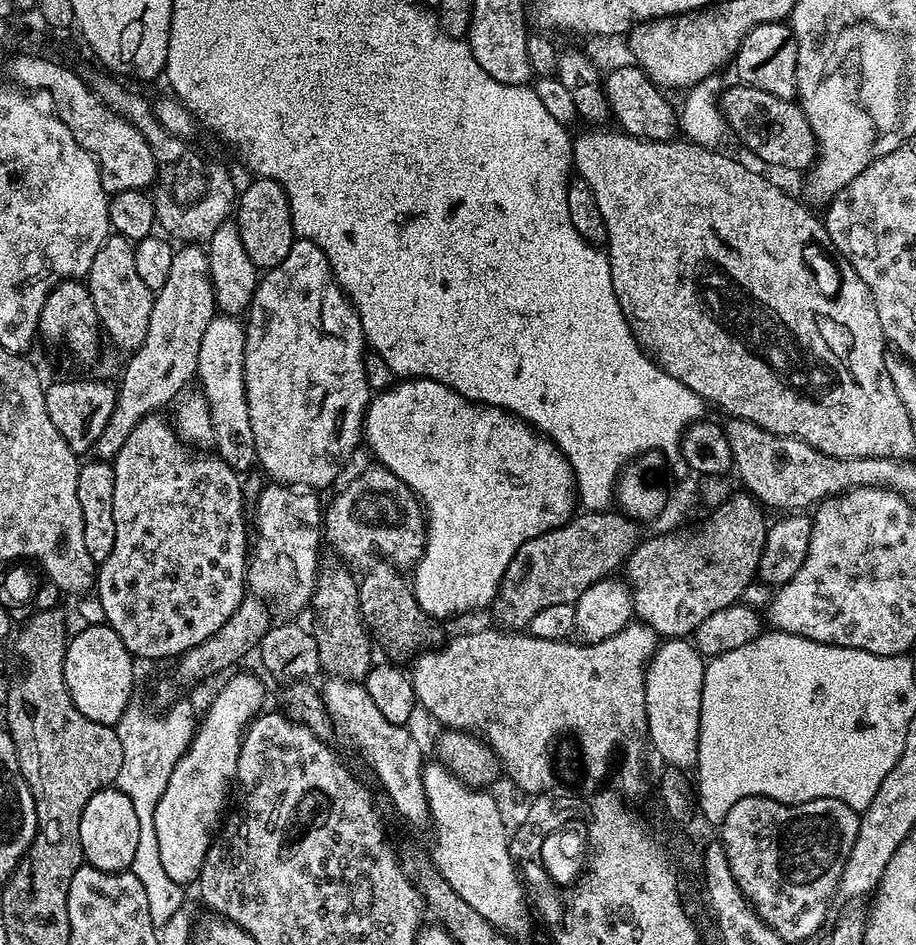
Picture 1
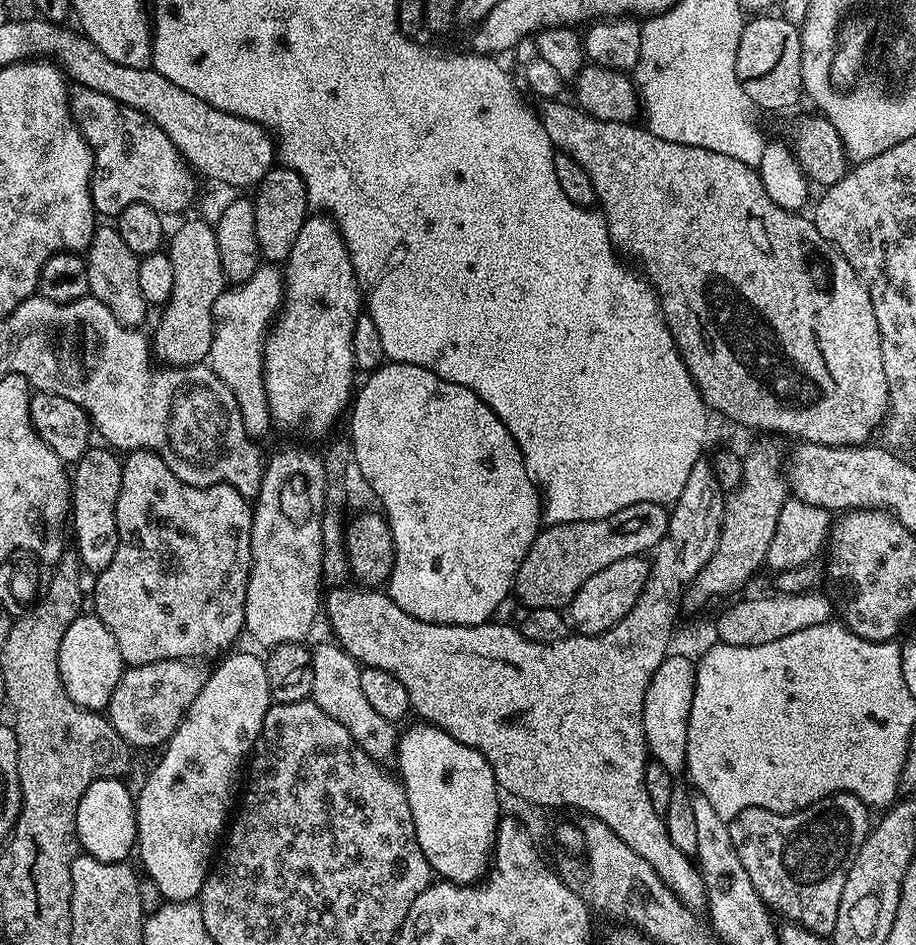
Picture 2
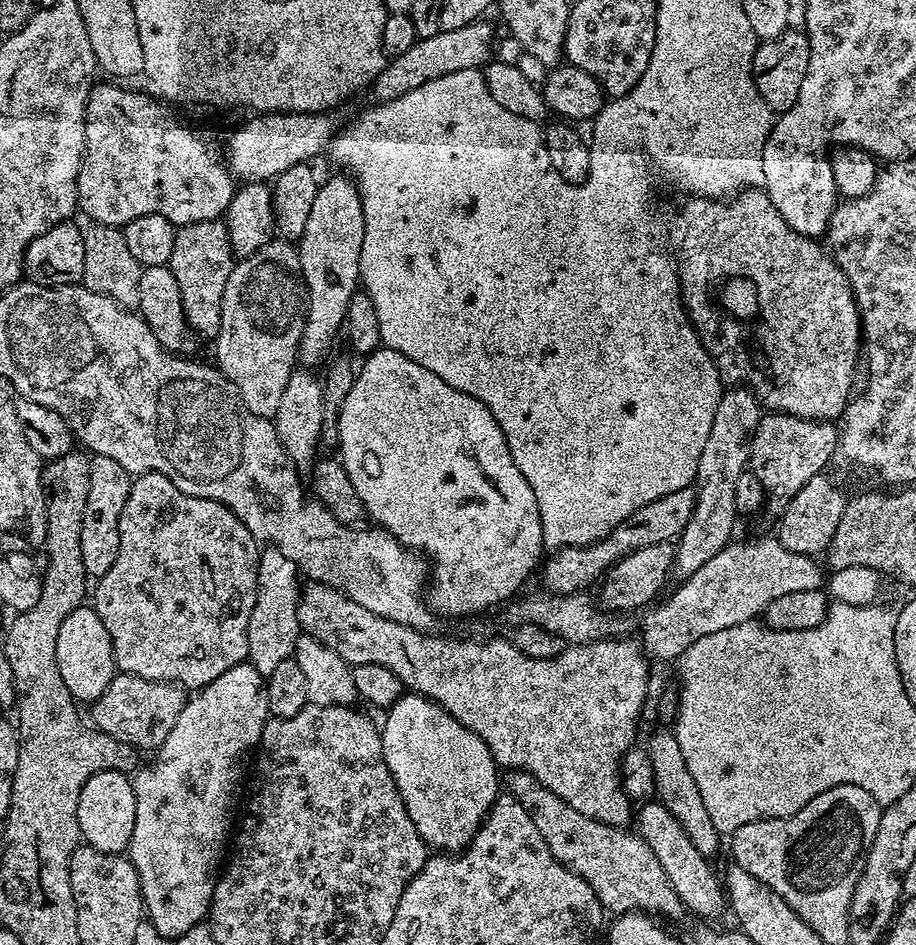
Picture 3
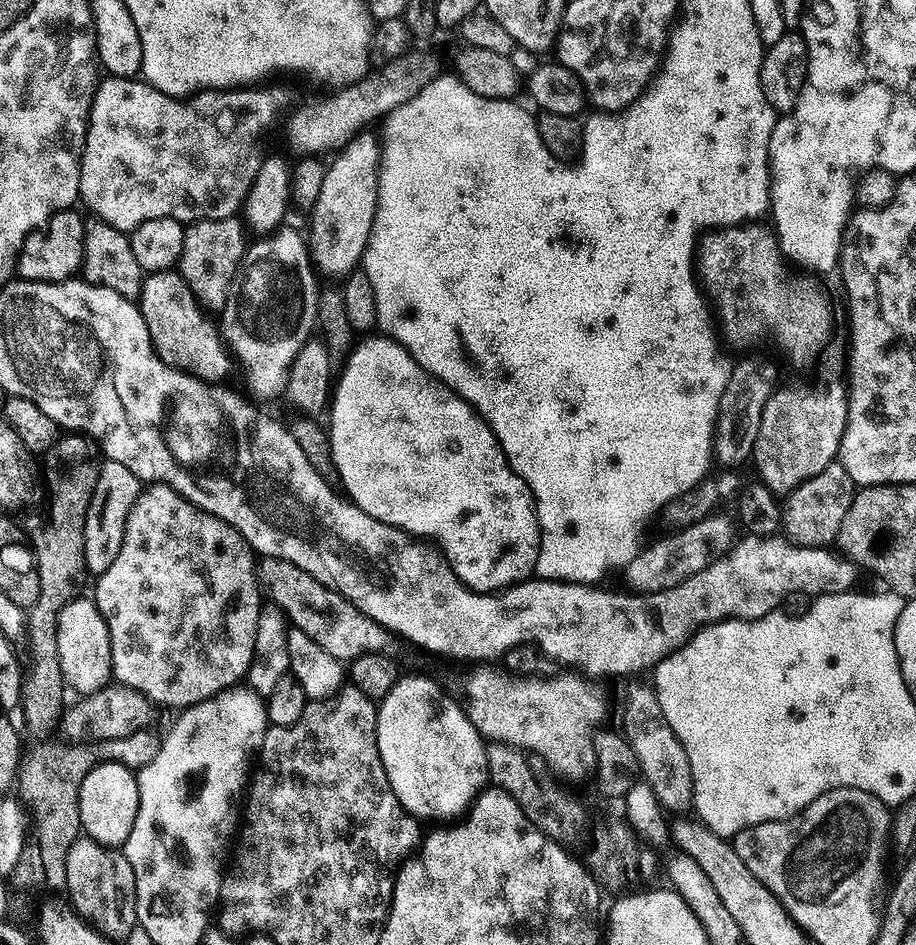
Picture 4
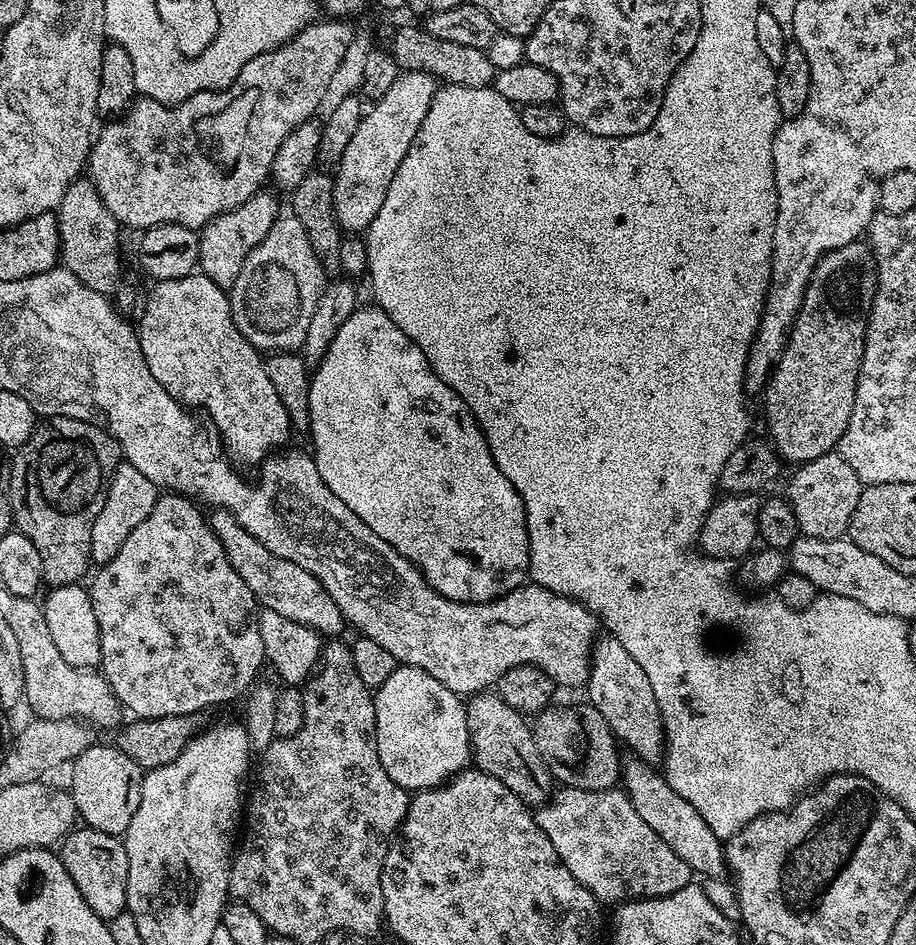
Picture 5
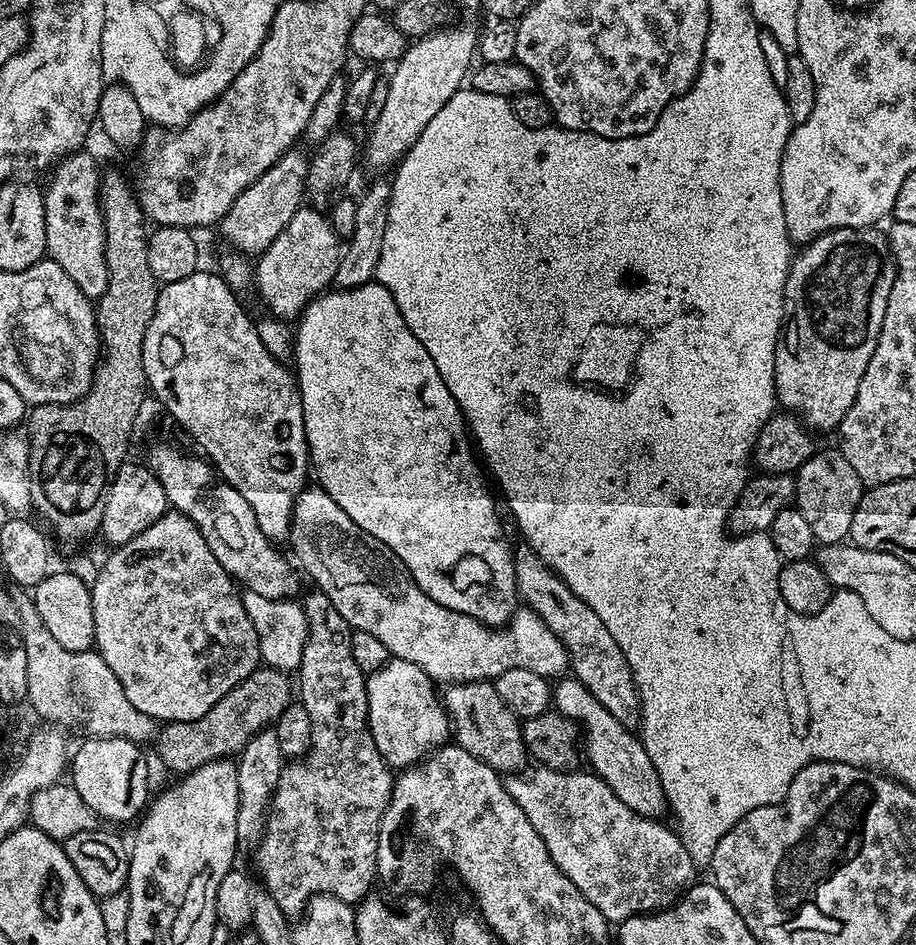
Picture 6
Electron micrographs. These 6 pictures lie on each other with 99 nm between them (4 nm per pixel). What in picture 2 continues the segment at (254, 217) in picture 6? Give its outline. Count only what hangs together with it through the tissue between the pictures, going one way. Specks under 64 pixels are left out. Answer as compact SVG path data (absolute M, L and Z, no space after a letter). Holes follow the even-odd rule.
M188 220L176 233L171 233L166 244L170 258L170 266L174 266L174 288L167 304L163 305L160 321L156 324L156 333L151 333L150 347L157 361L168 366L185 368L191 364L202 364L210 354L212 331L216 323L212 321L214 302L226 291L226 281L222 270L221 259L218 258L218 238L215 227L204 220Z

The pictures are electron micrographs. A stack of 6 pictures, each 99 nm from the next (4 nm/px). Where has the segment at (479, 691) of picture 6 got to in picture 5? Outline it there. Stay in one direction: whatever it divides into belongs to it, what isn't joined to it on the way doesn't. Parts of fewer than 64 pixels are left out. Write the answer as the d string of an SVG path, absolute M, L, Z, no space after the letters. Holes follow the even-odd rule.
M485 690L473 695L466 704L468 710L468 737L472 743L472 760L481 772L490 774L506 786L523 804L529 806L543 806L552 798L554 781L552 771L546 766L542 754L538 754L538 746L532 737L529 721L521 716L518 710L506 706L506 702L495 691Z

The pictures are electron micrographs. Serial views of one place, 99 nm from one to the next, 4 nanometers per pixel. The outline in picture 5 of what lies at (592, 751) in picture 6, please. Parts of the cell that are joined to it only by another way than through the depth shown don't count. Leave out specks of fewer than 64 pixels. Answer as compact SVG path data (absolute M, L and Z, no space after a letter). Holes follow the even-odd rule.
M628 758L622 764L622 788L628 793L628 800L638 810L638 818L692 867L693 873L704 876L720 876L726 872L726 848L722 838L706 826L706 818L668 784L668 780L653 765L635 758Z

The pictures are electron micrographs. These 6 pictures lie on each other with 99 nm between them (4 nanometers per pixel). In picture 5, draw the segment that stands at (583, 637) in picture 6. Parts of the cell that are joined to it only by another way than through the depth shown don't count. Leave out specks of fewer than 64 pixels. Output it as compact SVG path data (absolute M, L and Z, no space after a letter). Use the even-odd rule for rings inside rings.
M608 634L597 639L592 649L592 670L586 685L587 703L592 704L606 718L610 730L617 741L625 749L632 748L631 755L635 759L653 766L664 763L666 741L664 739L664 723L658 710L658 698L654 698L654 690L650 687L650 678L646 678L646 670L630 658L626 646Z

